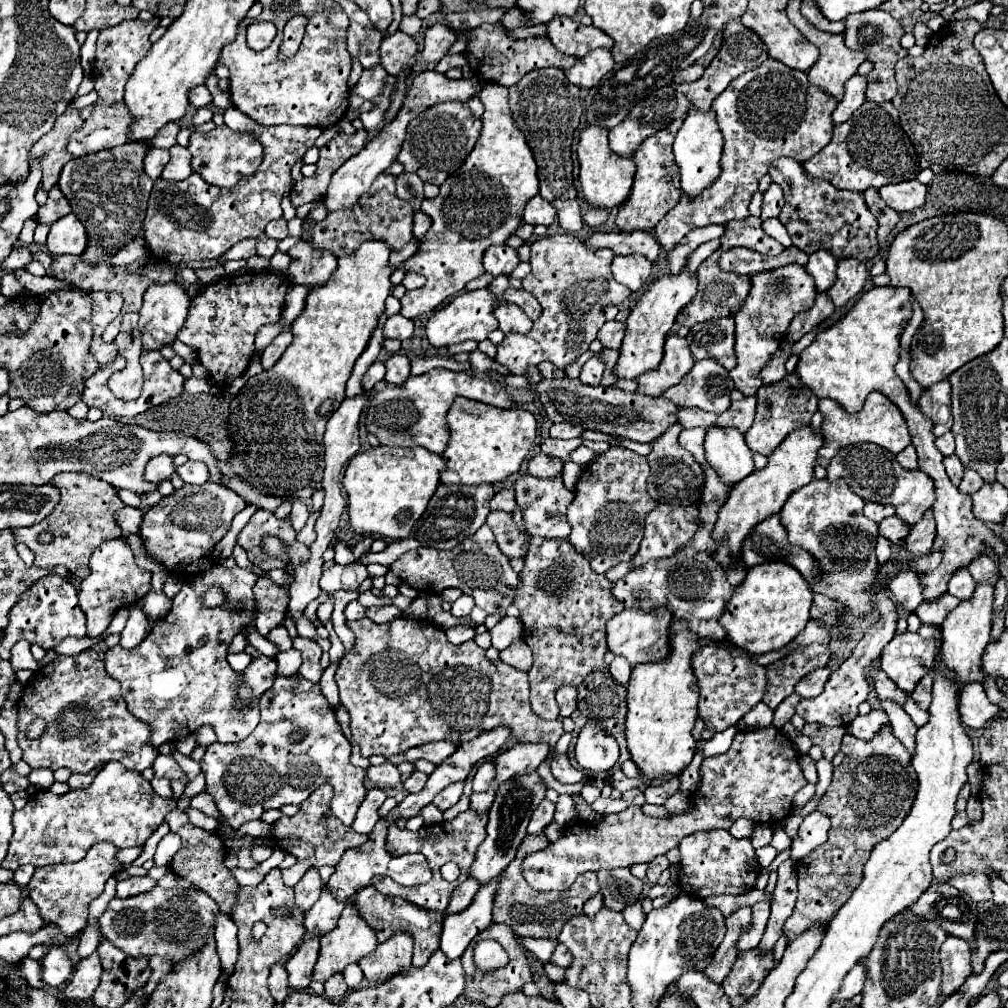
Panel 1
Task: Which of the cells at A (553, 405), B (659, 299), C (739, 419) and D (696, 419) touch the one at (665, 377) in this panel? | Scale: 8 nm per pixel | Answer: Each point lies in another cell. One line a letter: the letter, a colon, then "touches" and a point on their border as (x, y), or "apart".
A: touches (648, 394)
B: touches (659, 363)
C: apart
D: apart

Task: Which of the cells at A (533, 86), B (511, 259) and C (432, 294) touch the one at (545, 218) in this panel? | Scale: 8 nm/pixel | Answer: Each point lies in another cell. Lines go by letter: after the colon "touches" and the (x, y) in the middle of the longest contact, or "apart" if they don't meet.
A: touches (550, 203)
B: apart
C: touches (525, 205)

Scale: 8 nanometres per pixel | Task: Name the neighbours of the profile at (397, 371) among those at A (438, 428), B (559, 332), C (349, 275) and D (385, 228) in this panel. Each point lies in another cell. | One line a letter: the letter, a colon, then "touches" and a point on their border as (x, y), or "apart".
A: touches (396, 384)
B: apart
C: apart
D: apart

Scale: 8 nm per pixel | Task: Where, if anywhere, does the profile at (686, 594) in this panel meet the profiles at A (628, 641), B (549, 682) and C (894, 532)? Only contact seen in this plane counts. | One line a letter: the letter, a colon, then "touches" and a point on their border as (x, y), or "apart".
A: touches (651, 609)
B: touches (616, 598)
C: apart

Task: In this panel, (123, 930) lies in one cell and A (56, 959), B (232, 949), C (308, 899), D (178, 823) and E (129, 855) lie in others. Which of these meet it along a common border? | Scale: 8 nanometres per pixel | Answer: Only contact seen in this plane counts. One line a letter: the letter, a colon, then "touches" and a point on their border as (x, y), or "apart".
A: apart
B: touches (215, 921)
C: apart
D: touches (210, 897)
E: apart

